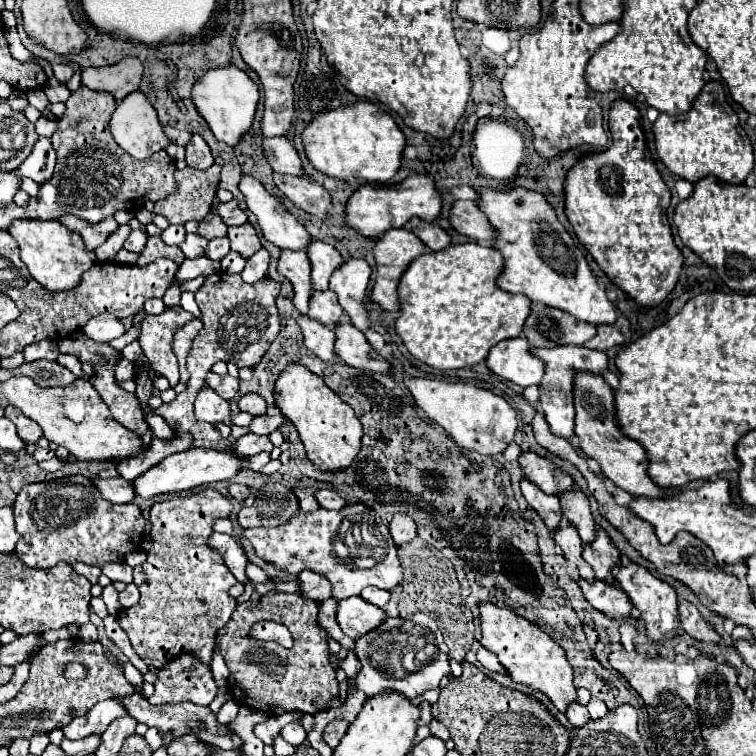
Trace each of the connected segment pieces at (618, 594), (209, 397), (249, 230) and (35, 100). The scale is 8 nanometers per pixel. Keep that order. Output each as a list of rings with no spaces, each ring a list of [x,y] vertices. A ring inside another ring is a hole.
[[[584,579],[578,581],[586,601],[602,611],[610,619],[628,619],[632,615],[632,603],[624,593],[618,589],[618,585],[604,585],[604,581],[588,583]]]
[[[202,387],[202,391],[198,393],[194,411],[196,411],[196,419],[212,423],[212,425],[224,419],[230,419],[230,403],[224,401],[218,393],[212,393],[212,389],[208,387]]]
[[[244,223],[240,227],[228,227],[228,239],[230,239],[230,249],[240,253],[244,259],[248,259],[260,249],[260,239],[250,223]]]
[[[36,89],[36,91],[32,91],[32,93],[26,93],[26,97],[28,97],[30,105],[34,105],[38,111],[46,111],[46,107],[48,107],[48,97],[46,97],[46,93],[44,93],[42,89]]]

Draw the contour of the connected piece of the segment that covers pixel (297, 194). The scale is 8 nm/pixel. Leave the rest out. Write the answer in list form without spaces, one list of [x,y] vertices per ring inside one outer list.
[[[274,173],[274,185],[282,191],[282,195],[286,195],[296,207],[304,209],[306,213],[316,215],[318,219],[324,219],[328,215],[328,209],[332,205],[330,193],[314,179]]]

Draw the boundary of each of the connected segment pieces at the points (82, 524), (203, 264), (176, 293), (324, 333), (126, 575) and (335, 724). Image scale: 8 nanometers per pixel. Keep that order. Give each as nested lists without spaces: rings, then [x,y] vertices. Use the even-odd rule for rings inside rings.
[[[72,477],[68,483],[56,479],[56,481],[26,485],[16,497],[14,515],[16,515],[16,531],[22,535],[22,539],[14,549],[14,555],[30,567],[56,565],[56,561],[68,561],[68,563],[82,561],[86,565],[102,567],[108,561],[124,561],[128,553],[140,547],[146,525],[140,509],[134,503],[116,505],[104,501],[100,493],[96,493],[96,487],[90,481],[86,481],[86,477]]]
[[[198,257],[198,259],[186,259],[180,269],[178,269],[178,275],[176,279],[180,283],[186,283],[190,281],[192,277],[200,277],[200,275],[212,275],[220,271],[220,261],[210,261],[206,257]]]
[[[172,285],[172,289],[168,289],[168,293],[162,297],[166,309],[172,309],[172,307],[180,307],[180,289],[178,285]]]
[[[300,315],[296,323],[302,329],[306,349],[310,349],[324,361],[336,361],[336,353],[332,353],[332,341],[336,337],[332,337],[332,329],[328,329],[324,323],[316,319],[310,319],[308,315]]]
[[[108,563],[102,567],[102,573],[110,579],[110,581],[124,581],[124,583],[132,583],[132,567],[126,563]]]
[[[334,719],[334,721],[330,721],[330,723],[326,725],[322,737],[324,737],[324,741],[334,749],[334,747],[340,743],[340,739],[344,737],[346,729],[348,729],[348,723],[346,723],[346,721],[342,721],[342,719]]]

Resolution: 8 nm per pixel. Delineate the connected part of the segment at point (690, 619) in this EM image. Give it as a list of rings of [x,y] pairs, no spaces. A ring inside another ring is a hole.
[[[682,601],[678,605],[678,613],[680,613],[680,625],[682,625],[684,633],[688,633],[690,637],[694,637],[696,641],[720,643],[720,635],[700,617],[698,609],[692,603]]]

